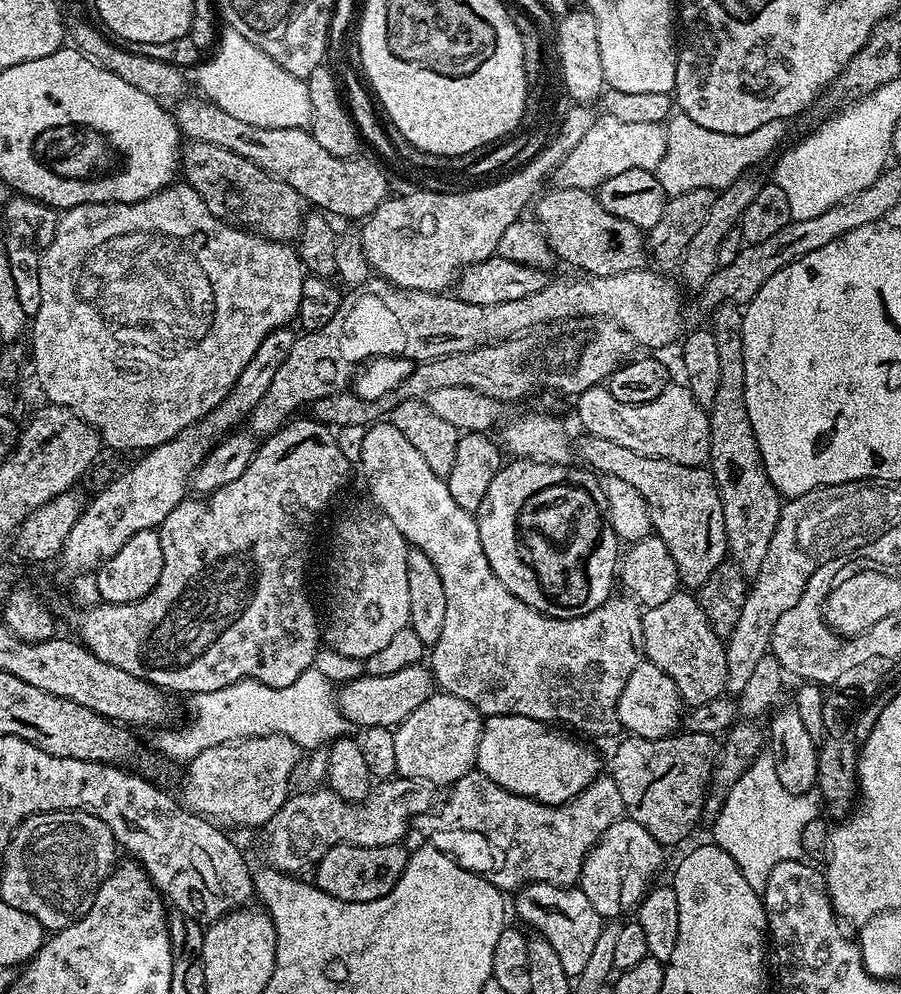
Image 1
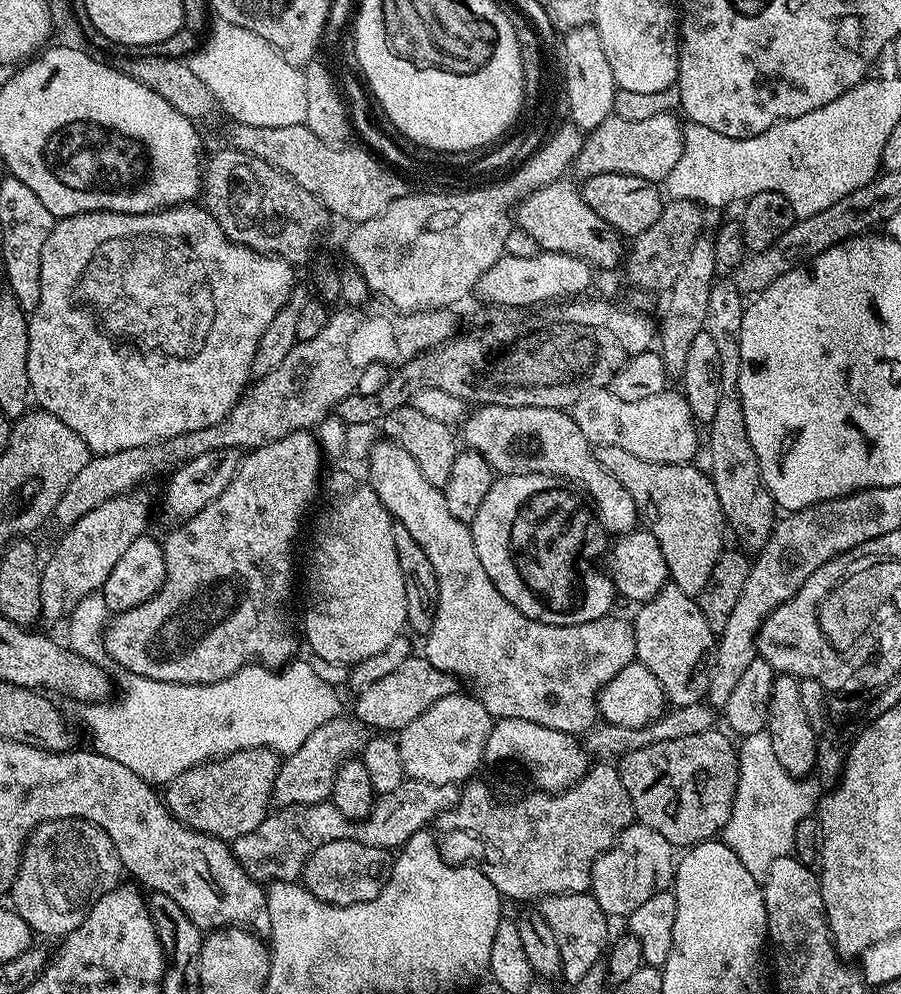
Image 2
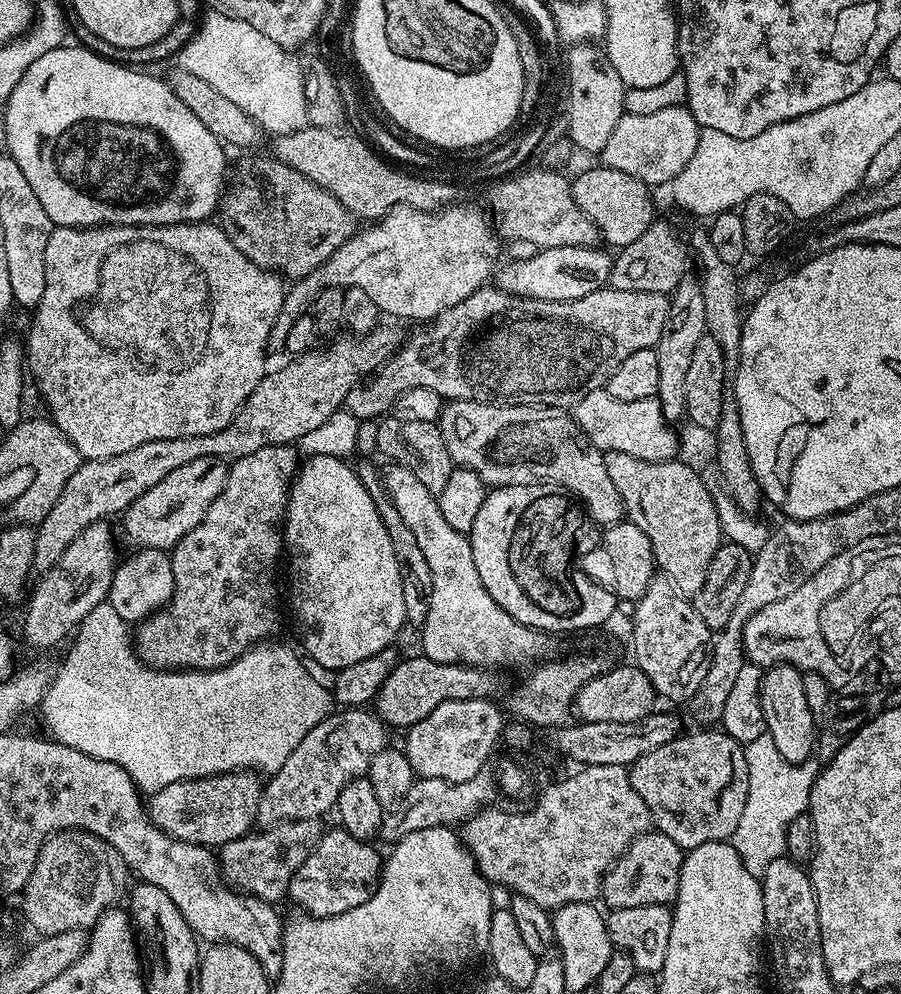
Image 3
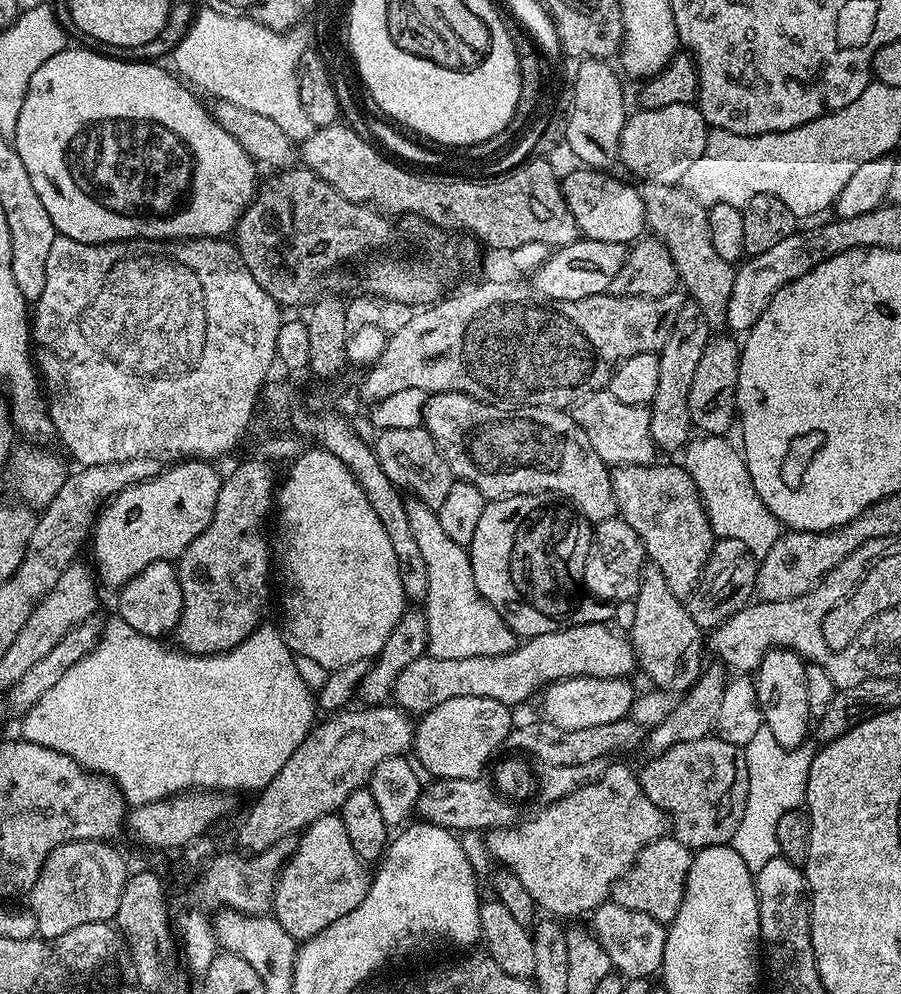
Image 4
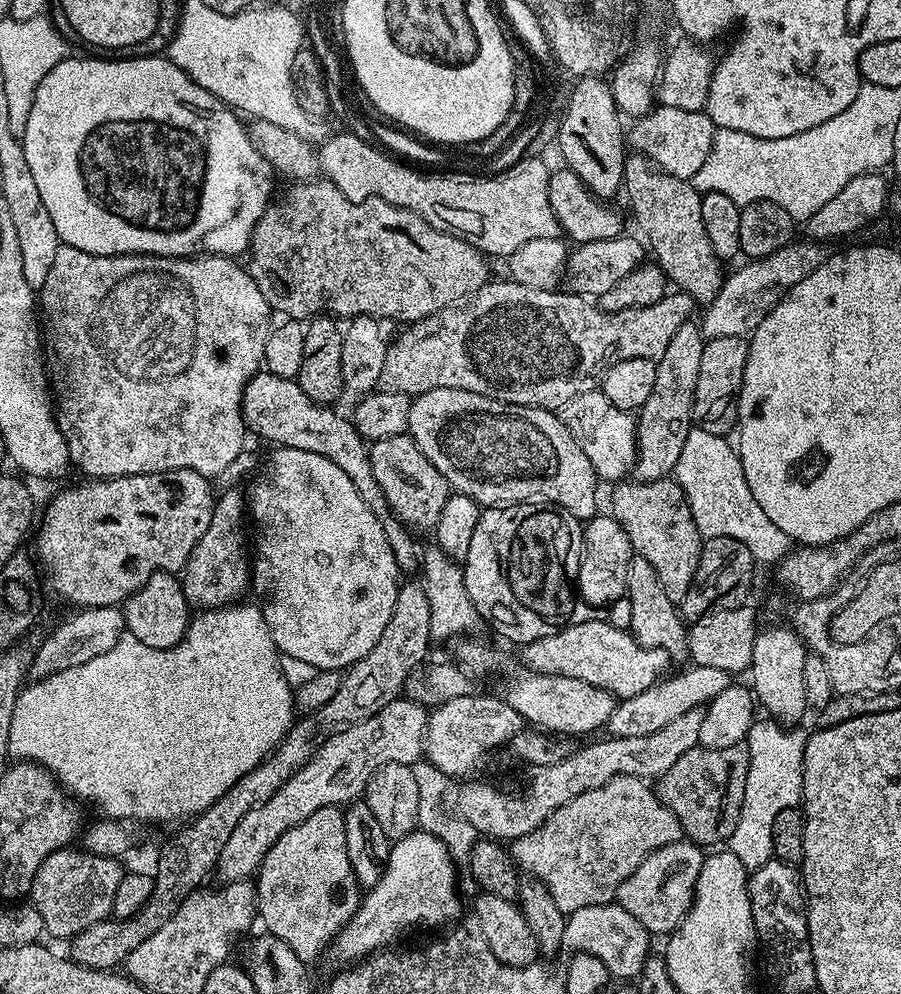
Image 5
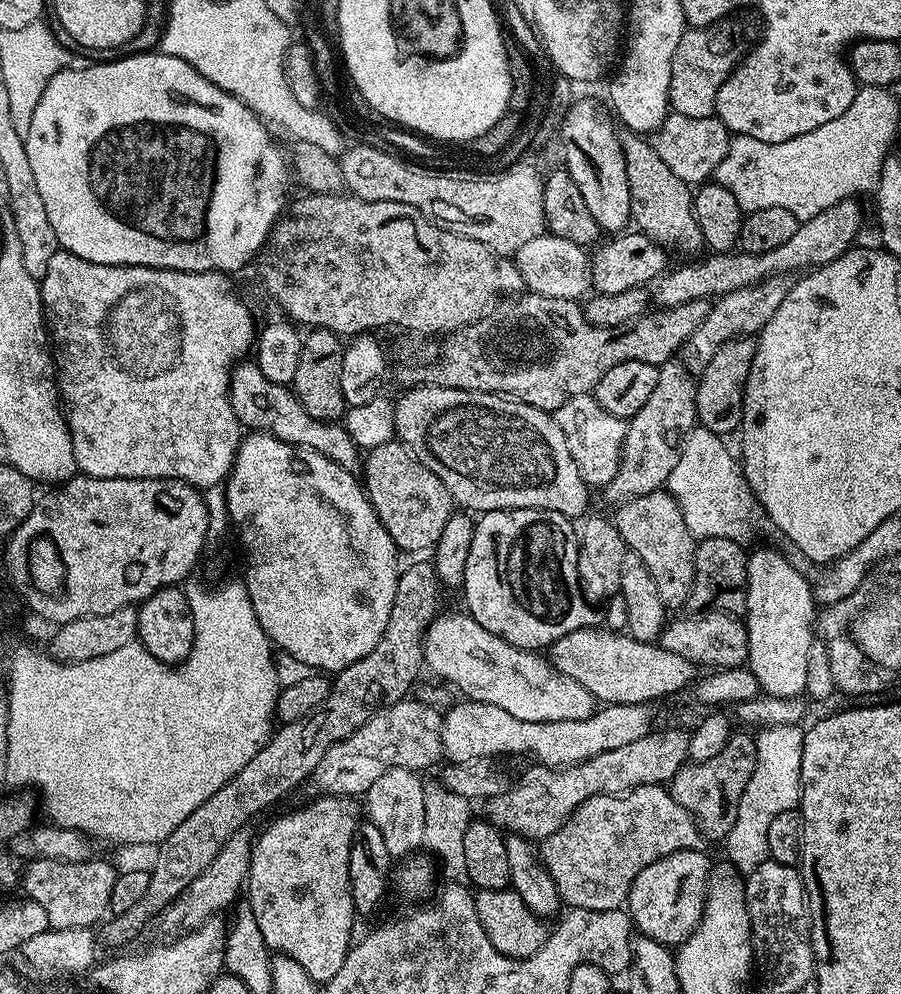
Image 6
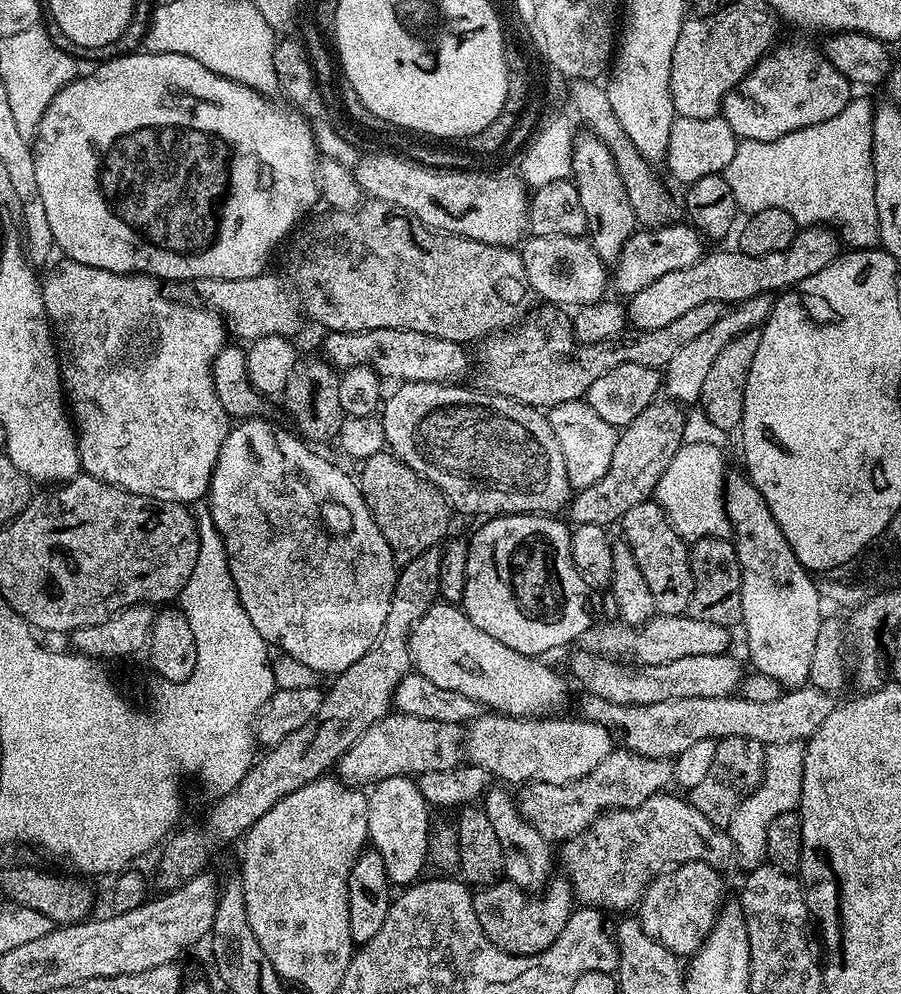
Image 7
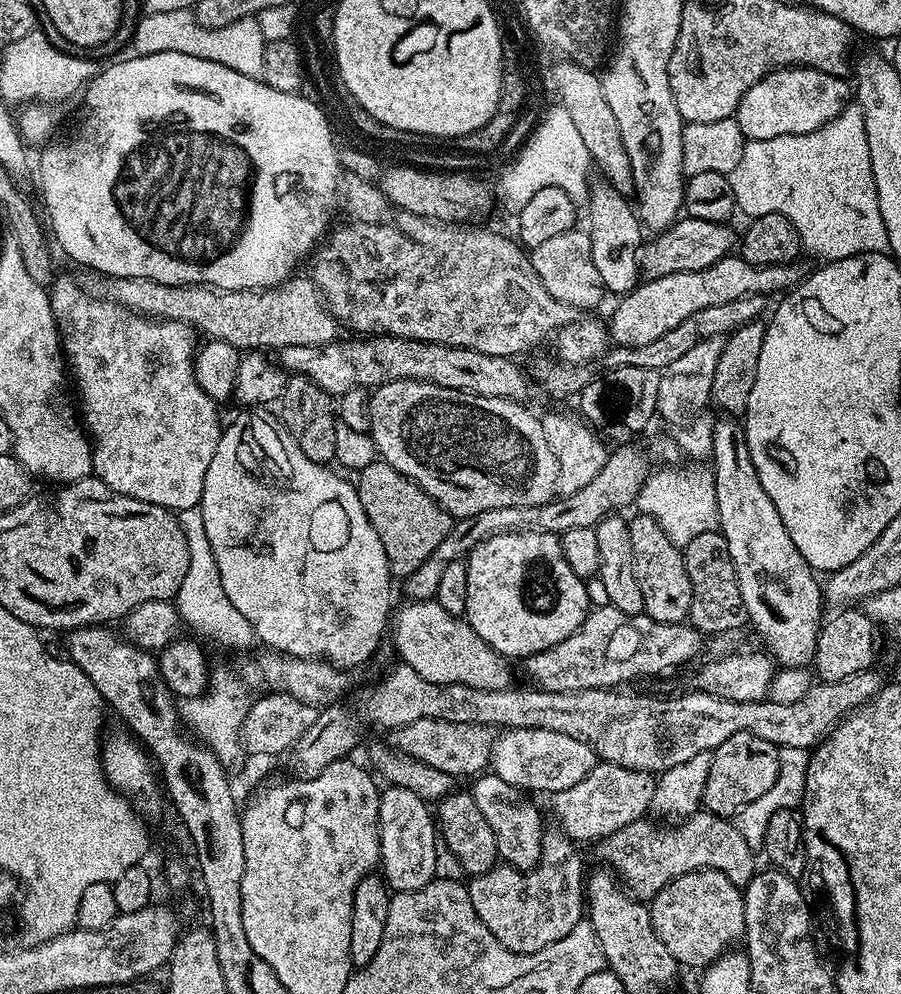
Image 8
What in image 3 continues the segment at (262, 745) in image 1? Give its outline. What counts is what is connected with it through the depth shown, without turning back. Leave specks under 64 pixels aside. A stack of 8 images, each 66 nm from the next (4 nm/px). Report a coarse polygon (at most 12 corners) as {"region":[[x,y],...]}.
{"region":[[261,777],[170,782],[147,797],[158,830],[216,850],[247,836]]}

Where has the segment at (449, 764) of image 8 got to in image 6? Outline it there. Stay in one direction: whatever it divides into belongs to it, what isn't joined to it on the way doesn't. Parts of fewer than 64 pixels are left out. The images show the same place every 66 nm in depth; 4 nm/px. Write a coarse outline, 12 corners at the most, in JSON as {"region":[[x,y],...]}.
{"region":[[405,698],[342,738],[312,771],[360,798],[391,768],[442,760],[442,716]]}

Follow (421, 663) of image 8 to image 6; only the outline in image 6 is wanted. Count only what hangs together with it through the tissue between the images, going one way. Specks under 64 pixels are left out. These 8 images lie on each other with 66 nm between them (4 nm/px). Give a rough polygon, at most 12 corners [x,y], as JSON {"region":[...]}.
{"region":[[463,611],[424,635],[429,673],[522,722],[578,722],[595,696]]}

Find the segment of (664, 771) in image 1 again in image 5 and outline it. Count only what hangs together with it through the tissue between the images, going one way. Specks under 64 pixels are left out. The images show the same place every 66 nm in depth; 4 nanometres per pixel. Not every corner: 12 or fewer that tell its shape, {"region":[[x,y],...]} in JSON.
{"region":[[747,747],[686,750],[655,781],[681,833],[723,845],[746,794]]}

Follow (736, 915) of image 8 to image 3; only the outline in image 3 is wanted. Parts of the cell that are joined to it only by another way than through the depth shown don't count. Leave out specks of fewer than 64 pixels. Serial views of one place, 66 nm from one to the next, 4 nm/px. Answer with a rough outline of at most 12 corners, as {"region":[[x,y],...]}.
{"region":[[655,830],[616,859],[609,909],[671,905],[685,849]]}

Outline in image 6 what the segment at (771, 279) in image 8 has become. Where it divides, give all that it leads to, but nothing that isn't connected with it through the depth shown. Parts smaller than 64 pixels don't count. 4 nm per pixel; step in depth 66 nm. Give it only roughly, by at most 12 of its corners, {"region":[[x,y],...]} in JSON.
{"region":[[856,198],[799,221],[766,254],[708,254],[655,281],[659,307],[834,262],[864,224]]}

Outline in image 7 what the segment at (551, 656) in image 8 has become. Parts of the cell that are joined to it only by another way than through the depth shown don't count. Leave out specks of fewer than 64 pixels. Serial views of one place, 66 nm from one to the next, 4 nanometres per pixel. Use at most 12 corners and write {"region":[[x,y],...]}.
{"region":[[690,615],[593,623],[589,653],[621,662],[725,655],[729,629]]}

